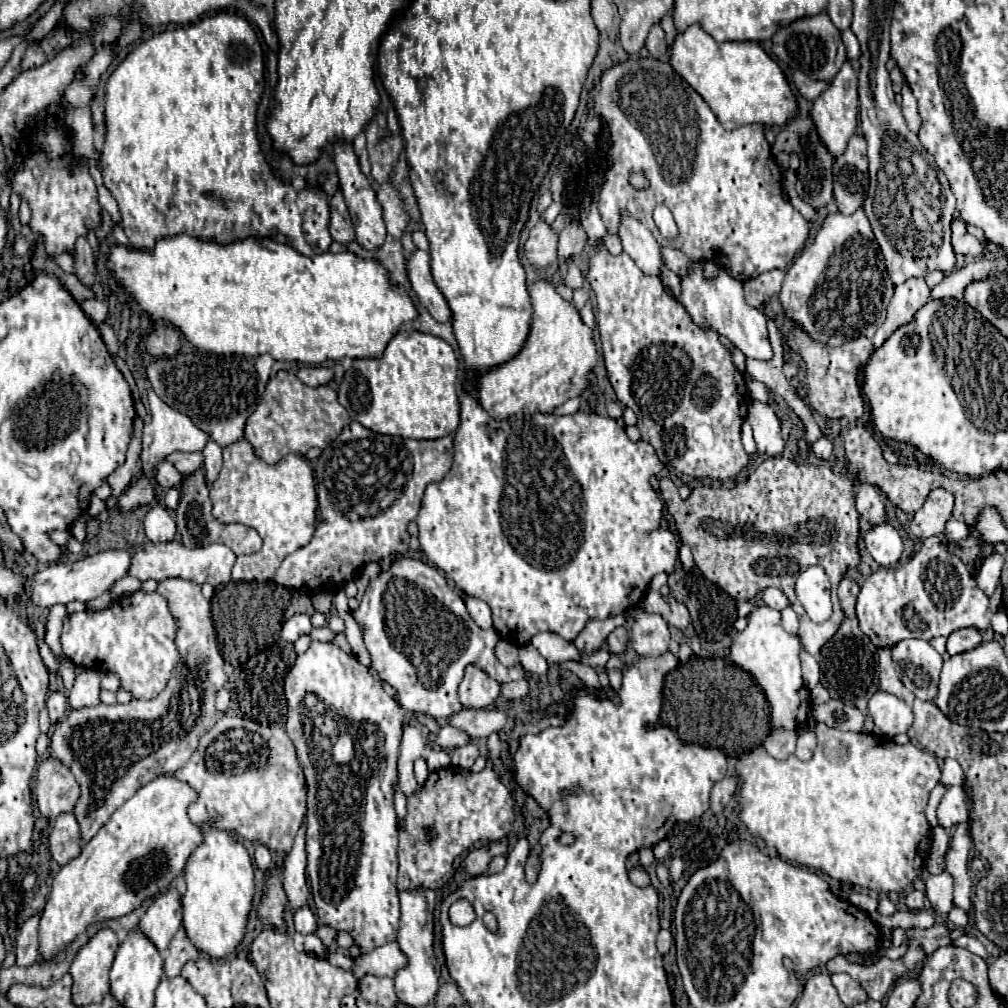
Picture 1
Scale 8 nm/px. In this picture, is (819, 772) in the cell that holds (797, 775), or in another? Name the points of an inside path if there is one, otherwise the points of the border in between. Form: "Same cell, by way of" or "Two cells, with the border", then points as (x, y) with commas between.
Same cell, by way of (807, 768)

